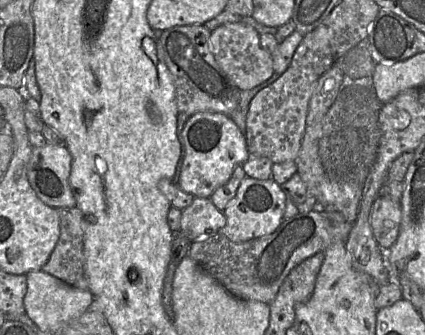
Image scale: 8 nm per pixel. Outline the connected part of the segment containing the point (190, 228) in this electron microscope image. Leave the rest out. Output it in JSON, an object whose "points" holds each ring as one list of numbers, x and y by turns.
{"points":[[210,198,193,199,192,204,182,211,180,231,192,242,217,234,226,224,223,212,219,211]]}

